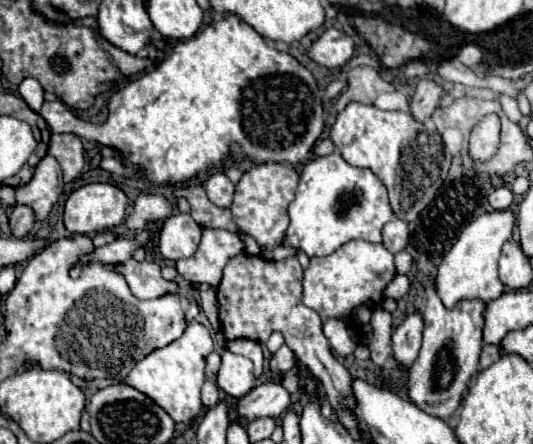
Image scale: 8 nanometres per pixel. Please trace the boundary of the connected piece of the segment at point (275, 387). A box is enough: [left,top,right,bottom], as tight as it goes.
[237,382,291,420]

